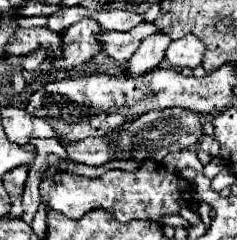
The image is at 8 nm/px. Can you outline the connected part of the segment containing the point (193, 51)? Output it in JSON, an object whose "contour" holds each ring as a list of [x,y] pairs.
{"contour":[[[184,35],[182,39],[176,39],[176,41],[172,41],[168,45],[166,59],[174,67],[190,67],[190,69],[194,69],[194,67],[202,65],[204,51],[206,51],[206,47],[202,45],[202,41],[198,41],[198,37]]]}

